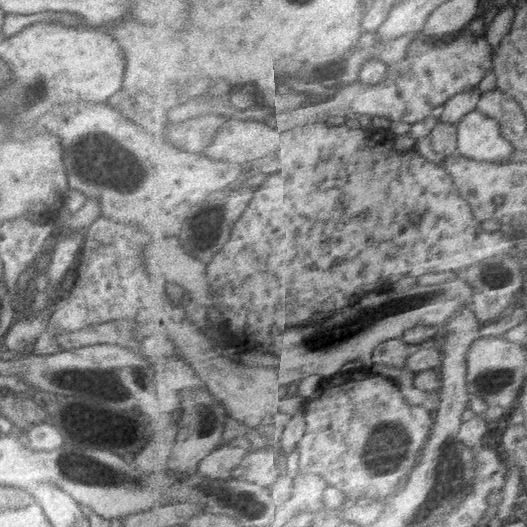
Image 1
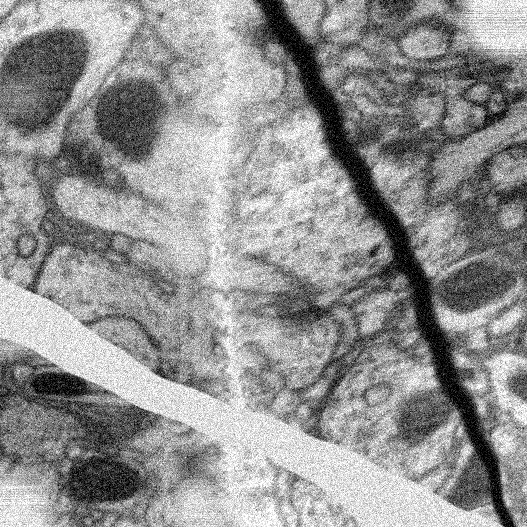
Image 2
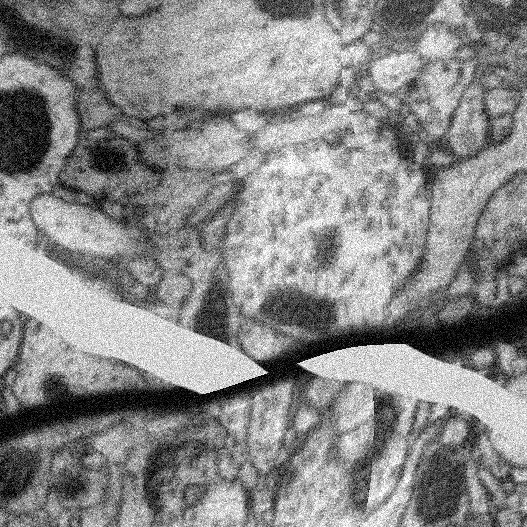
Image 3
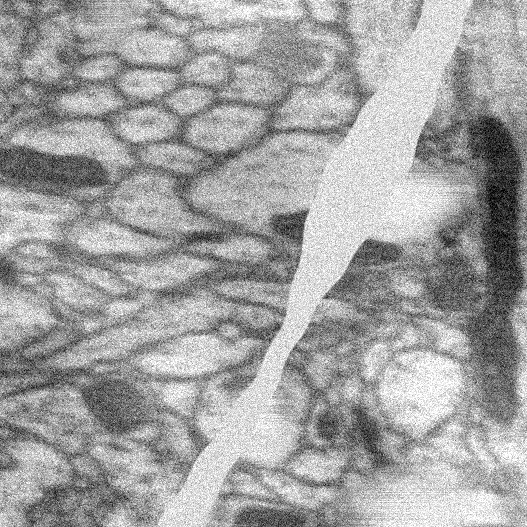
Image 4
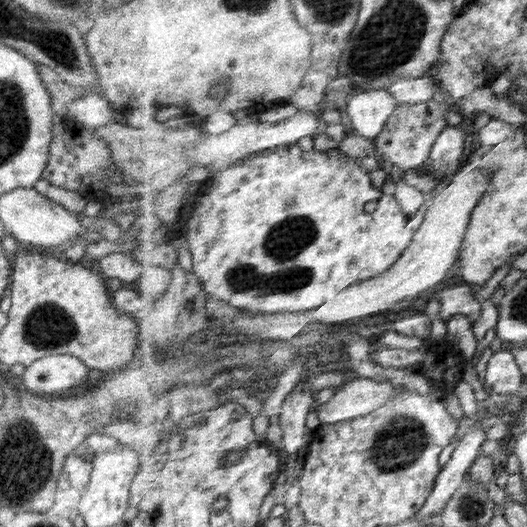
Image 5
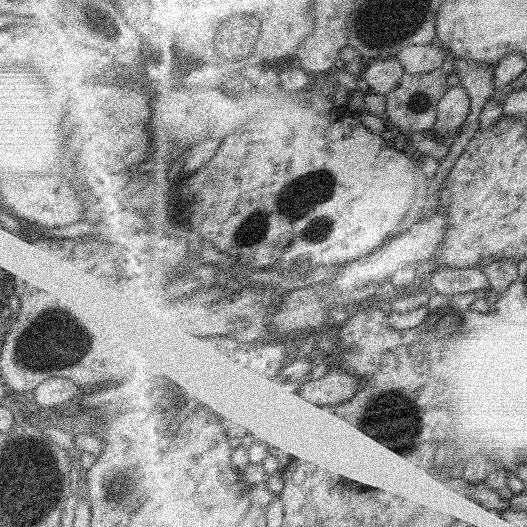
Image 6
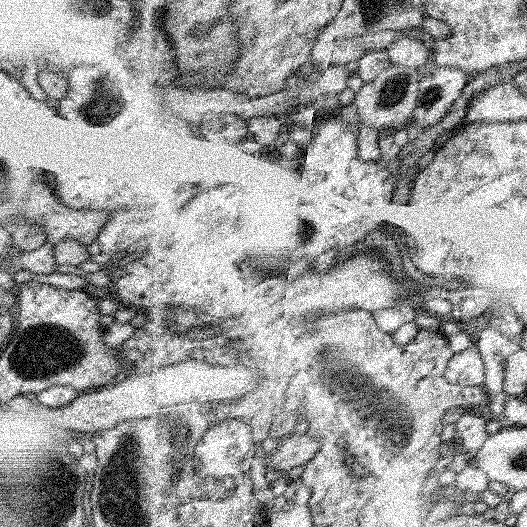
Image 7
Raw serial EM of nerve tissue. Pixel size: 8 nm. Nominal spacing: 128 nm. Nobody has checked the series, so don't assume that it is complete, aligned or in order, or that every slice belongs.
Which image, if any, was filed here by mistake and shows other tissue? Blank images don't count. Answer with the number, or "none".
4

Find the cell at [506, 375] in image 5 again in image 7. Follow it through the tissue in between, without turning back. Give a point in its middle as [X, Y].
[468, 369]

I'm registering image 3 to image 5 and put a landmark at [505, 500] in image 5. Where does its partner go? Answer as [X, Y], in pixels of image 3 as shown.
[477, 479]

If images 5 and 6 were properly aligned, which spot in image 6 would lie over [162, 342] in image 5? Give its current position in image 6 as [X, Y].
[173, 307]

